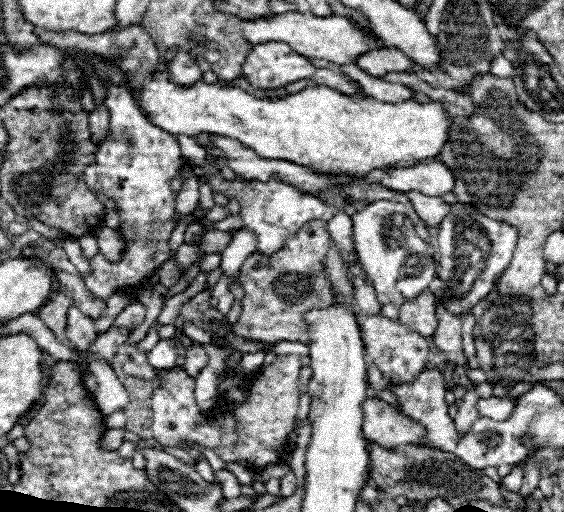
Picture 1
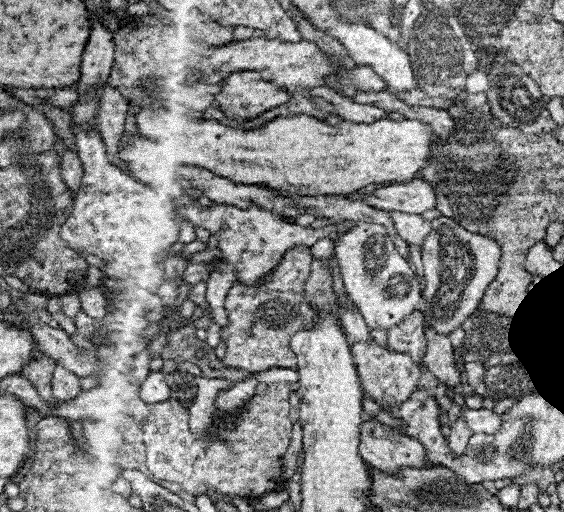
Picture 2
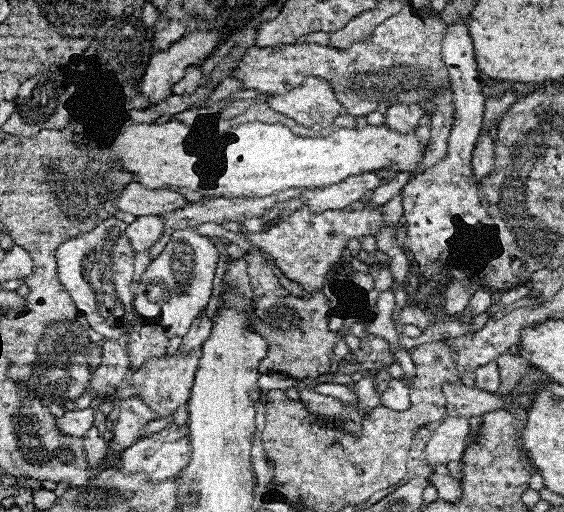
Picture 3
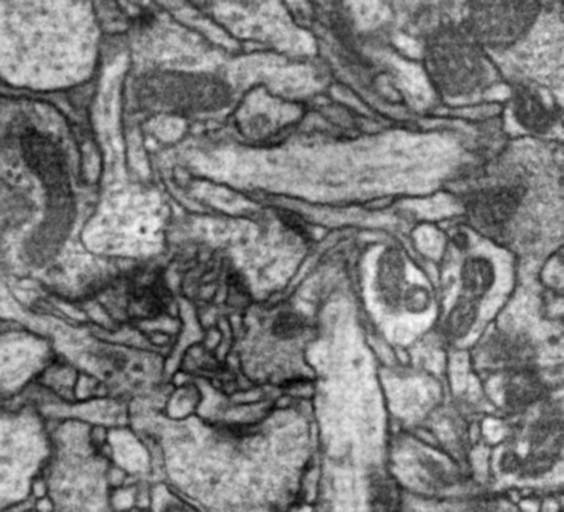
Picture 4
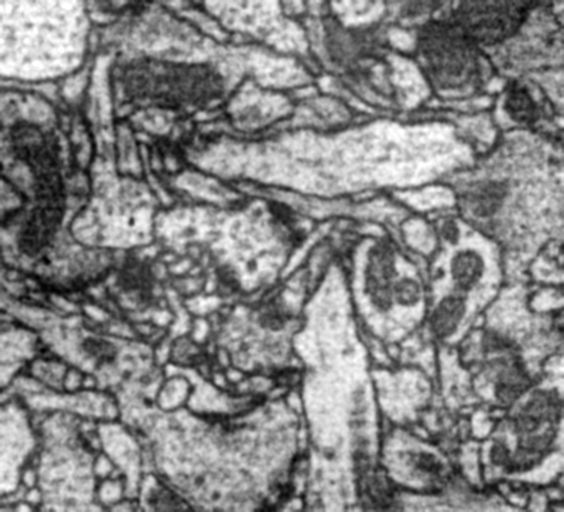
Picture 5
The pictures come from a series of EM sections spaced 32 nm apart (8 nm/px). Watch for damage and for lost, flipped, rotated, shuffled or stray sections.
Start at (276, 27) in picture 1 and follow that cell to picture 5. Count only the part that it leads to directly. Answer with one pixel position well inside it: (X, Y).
(156, 51)

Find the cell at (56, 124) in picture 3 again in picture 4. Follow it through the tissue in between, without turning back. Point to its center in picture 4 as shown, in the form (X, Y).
(531, 112)

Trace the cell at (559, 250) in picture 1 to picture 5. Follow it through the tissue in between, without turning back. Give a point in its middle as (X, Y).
(545, 270)

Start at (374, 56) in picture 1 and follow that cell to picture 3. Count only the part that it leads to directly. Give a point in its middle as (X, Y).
(193, 77)

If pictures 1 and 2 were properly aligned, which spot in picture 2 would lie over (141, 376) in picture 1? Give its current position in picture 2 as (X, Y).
(131, 411)

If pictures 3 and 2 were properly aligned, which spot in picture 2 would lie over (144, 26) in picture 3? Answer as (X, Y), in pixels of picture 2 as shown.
(415, 22)

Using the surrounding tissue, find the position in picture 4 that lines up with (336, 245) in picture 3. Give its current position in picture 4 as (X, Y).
(237, 253)

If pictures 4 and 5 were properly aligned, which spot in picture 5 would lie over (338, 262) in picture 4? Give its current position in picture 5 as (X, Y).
(328, 254)

